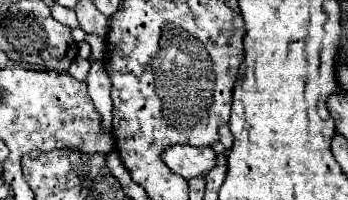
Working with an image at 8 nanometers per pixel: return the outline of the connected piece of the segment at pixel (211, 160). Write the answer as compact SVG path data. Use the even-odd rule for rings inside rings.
M173 145L163 153L165 165L183 179L205 177L217 165L217 153L211 147Z

